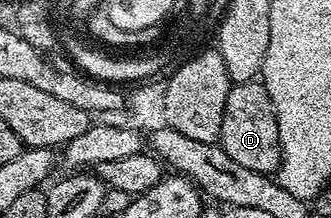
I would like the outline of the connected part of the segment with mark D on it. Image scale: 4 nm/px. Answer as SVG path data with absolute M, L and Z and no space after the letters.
M263 81L238 82L228 91L219 146L235 163L242 164L253 172L272 176L280 169L284 154L280 151L278 120L274 104L270 100L270 92L266 92Z

